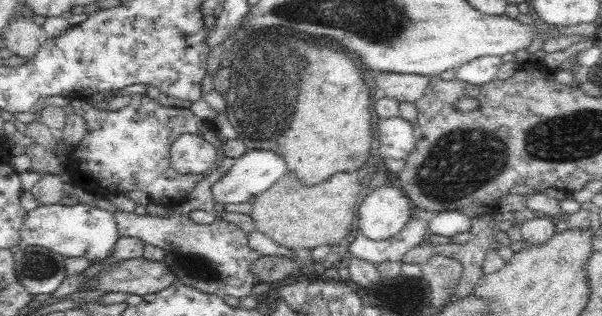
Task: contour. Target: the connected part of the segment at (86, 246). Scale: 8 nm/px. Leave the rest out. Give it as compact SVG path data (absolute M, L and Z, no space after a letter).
M60 203L39 205L27 212L20 230L18 246L21 249L39 246L63 257L86 258L91 263L101 263L112 256L120 235L113 214L93 204L64 206Z

